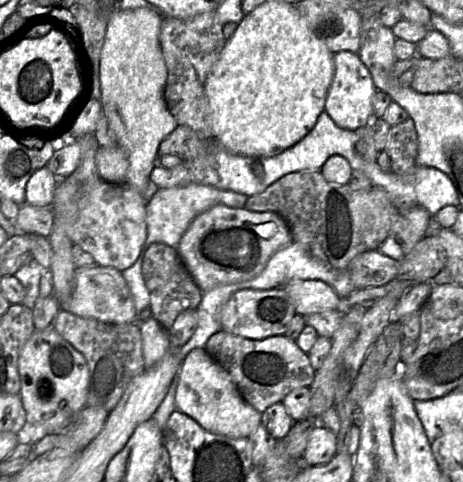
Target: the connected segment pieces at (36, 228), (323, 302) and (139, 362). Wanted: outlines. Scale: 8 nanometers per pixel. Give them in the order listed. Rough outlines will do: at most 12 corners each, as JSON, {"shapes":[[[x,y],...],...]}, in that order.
{"shapes":[[[24,203],[14,224],[18,232],[48,237],[52,209]],[[320,280],[280,287],[301,316],[336,310],[335,290]],[[60,310],[52,325],[85,358],[86,406],[111,412],[145,370],[141,322]]]}

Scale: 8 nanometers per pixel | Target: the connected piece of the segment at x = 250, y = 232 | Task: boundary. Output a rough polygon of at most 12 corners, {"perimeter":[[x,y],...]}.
{"perimeter":[[216,205],[178,253],[202,292],[258,276],[292,241],[274,212]]}

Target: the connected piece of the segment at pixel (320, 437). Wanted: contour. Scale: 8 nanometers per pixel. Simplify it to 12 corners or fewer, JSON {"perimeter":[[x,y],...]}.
{"perimeter":[[328,428],[311,429],[304,458],[324,465],[339,452]]}

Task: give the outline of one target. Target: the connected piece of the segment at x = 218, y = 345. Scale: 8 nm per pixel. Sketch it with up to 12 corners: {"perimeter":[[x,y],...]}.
{"perimeter":[[220,330],[204,349],[259,413],[310,387],[308,353],[285,335]]}

